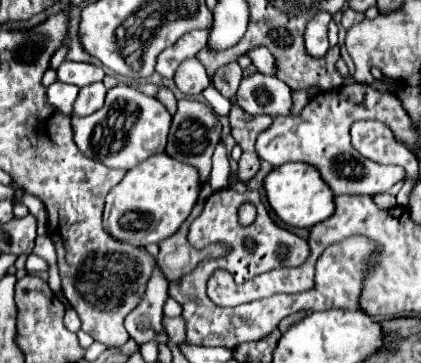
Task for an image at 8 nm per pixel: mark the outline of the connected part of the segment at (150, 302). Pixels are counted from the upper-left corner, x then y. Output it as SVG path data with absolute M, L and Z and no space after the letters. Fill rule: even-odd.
M155 268L141 304L125 318L125 328L139 346L149 340L169 344L169 338L161 324L165 300L167 300L167 280L159 272L159 268Z

